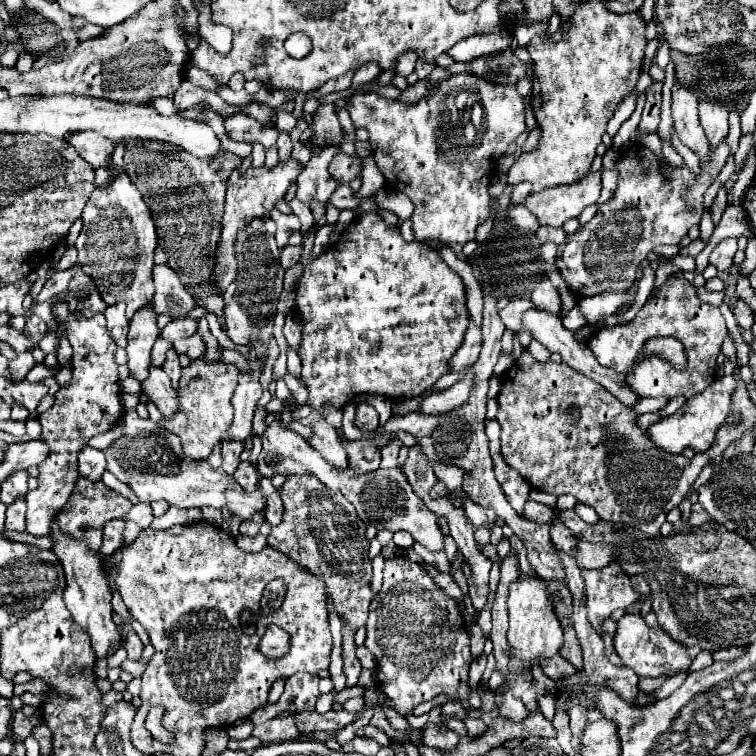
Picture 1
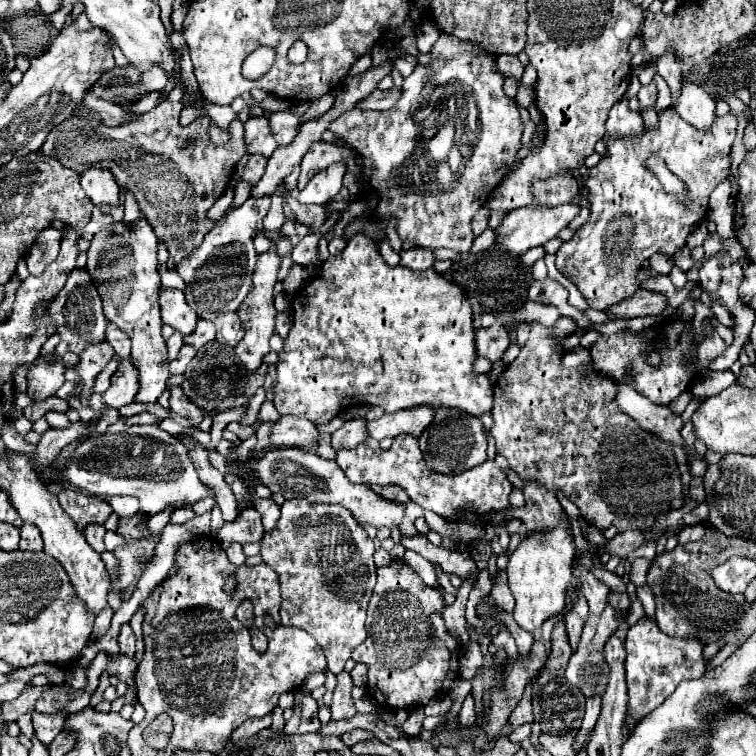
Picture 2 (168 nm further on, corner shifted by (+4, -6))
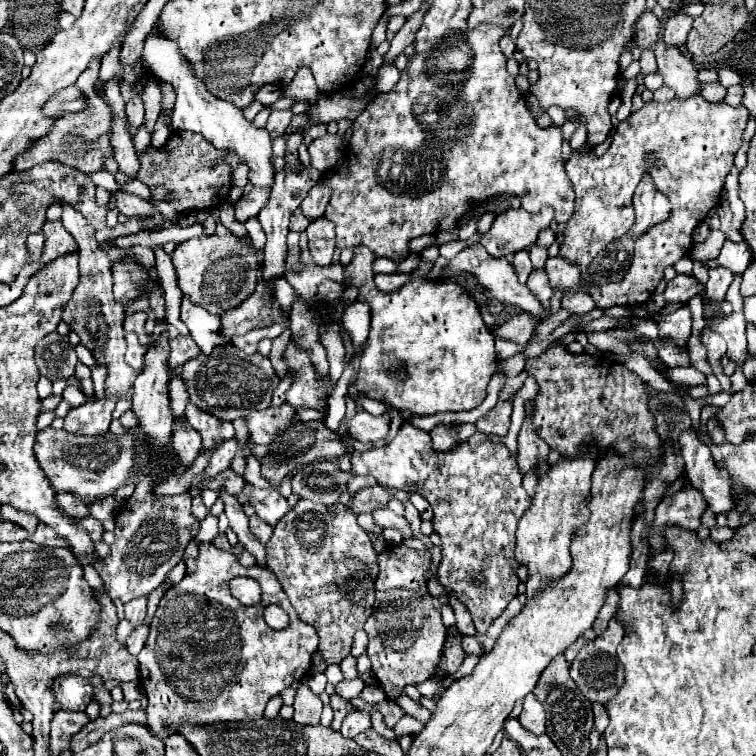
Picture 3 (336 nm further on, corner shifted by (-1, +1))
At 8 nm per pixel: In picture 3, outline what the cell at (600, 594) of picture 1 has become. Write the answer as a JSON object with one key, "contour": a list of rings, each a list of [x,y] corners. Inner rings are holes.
{"contour":[[[613,618],[609,622],[609,628],[591,642],[591,646],[583,646],[577,658],[571,664],[571,678],[579,686],[579,690],[585,694],[587,700],[591,702],[601,702],[605,704],[609,698],[615,696],[619,686],[623,684],[623,664],[617,658],[617,646],[623,640],[623,628],[621,624]]]}

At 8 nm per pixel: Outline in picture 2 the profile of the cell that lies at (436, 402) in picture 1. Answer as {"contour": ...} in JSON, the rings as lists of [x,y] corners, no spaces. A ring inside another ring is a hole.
{"contour":[[[412,407],[410,411],[398,411],[398,413],[384,413],[380,419],[368,423],[370,437],[382,441],[384,437],[398,437],[402,433],[410,435],[422,435],[422,431],[432,423],[434,411],[430,407]]]}

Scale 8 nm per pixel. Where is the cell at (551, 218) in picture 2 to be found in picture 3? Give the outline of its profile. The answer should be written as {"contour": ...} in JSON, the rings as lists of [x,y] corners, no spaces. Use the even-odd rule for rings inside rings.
{"contour":[[[509,208],[495,216],[495,222],[491,230],[481,238],[481,244],[495,258],[513,256],[515,252],[535,244],[537,232],[549,228],[553,216],[553,208],[543,208],[539,214],[529,214],[523,208]]]}

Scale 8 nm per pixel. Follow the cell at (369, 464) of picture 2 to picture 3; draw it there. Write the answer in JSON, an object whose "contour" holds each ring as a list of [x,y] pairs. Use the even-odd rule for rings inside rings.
{"contour":[[[405,422],[399,430],[399,434],[383,448],[373,448],[367,452],[353,452],[351,464],[355,474],[369,474],[379,484],[389,488],[403,488],[405,492],[419,492],[433,508],[433,532],[441,538],[443,546],[443,560],[439,564],[437,580],[445,586],[447,592],[453,592],[453,596],[469,610],[473,626],[477,634],[485,634],[489,624],[505,610],[511,598],[517,596],[519,578],[515,568],[519,562],[513,556],[515,548],[515,530],[517,522],[527,510],[529,494],[523,488],[523,474],[517,466],[517,454],[511,454],[501,442],[491,442],[485,434],[475,432],[469,442],[457,444],[451,452],[433,452],[431,450],[431,436],[429,432],[423,432],[415,428],[413,424]],[[483,576],[485,588],[471,588],[471,578]]]}

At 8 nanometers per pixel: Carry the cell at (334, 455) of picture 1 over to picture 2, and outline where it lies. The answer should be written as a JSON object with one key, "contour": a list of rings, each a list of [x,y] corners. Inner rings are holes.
{"contour":[[[284,415],[272,429],[272,445],[276,447],[298,447],[304,451],[318,451],[318,427],[308,419]]]}

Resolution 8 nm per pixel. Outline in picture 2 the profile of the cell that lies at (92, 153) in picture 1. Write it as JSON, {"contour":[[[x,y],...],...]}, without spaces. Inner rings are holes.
{"contour":[[[86,169],[82,173],[82,189],[92,199],[94,205],[108,203],[118,205],[118,183],[110,169]]]}

